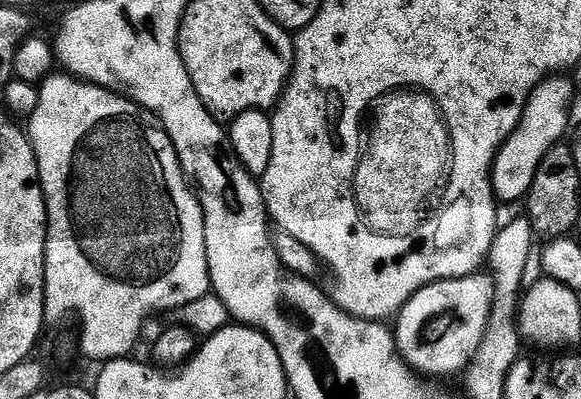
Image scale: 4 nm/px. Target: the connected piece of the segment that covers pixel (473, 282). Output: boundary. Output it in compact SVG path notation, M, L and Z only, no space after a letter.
M477 274L466 275L462 279L443 279L440 283L431 283L422 287L412 298L397 312L398 327L396 338L398 352L402 358L423 376L450 375L453 371L465 372L469 368L478 343L486 332L486 322L490 318L490 300L492 291L489 286L482 287Z

